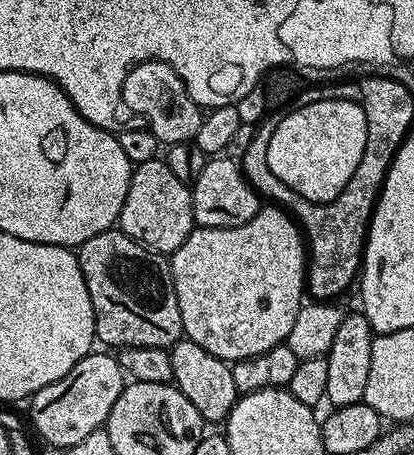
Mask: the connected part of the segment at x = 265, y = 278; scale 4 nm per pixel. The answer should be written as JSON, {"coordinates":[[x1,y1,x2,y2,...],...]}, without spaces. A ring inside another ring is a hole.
{"coordinates":[[276,205,262,206,261,210,255,213,255,217,251,217,251,221,238,227,197,227,187,237,187,241,183,241,183,245,179,245,179,249,173,252,171,266,175,297,179,301,179,317,183,321,184,338,195,341,195,345,200,345,201,348,207,349,207,353,224,359,230,365,247,357,259,357,259,353,267,353,267,349,282,346,289,338,291,328,295,325,295,317,299,317,299,309,307,295,307,244,303,238,302,228,288,211]]}

